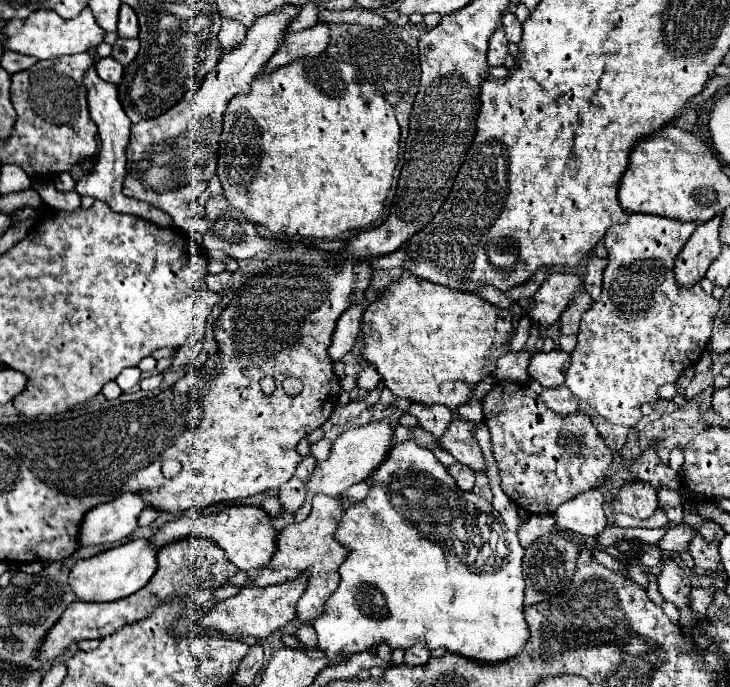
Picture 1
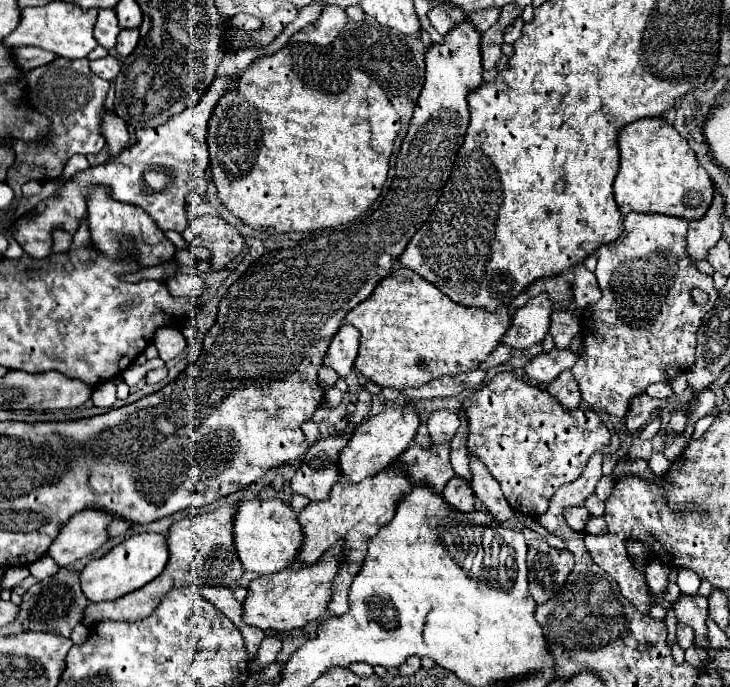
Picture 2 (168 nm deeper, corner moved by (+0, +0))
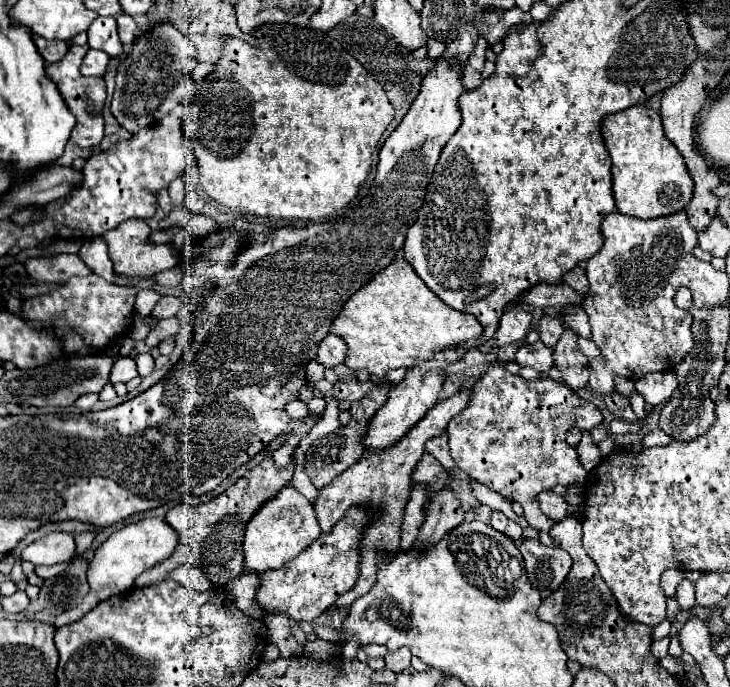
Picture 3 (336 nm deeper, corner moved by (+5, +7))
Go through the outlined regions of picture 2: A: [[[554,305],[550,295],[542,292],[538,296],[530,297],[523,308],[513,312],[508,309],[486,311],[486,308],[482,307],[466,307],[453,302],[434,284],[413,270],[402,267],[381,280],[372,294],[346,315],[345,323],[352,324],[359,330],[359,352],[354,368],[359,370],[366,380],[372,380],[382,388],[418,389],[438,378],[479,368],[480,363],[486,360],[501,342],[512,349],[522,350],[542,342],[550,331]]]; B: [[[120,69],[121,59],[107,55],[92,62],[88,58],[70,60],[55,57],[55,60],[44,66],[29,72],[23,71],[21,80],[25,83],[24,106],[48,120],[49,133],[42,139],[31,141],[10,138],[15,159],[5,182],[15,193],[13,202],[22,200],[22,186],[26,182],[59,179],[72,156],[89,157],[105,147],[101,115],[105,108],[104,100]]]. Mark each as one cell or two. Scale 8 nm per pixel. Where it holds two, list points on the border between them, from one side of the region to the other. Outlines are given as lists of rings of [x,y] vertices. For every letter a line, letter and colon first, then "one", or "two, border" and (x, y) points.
A: two, border (512, 312), (510, 315), (510, 325), (503, 334), (501, 341)
B: two, border (90, 61), (89, 67), (99, 77), (111, 83)

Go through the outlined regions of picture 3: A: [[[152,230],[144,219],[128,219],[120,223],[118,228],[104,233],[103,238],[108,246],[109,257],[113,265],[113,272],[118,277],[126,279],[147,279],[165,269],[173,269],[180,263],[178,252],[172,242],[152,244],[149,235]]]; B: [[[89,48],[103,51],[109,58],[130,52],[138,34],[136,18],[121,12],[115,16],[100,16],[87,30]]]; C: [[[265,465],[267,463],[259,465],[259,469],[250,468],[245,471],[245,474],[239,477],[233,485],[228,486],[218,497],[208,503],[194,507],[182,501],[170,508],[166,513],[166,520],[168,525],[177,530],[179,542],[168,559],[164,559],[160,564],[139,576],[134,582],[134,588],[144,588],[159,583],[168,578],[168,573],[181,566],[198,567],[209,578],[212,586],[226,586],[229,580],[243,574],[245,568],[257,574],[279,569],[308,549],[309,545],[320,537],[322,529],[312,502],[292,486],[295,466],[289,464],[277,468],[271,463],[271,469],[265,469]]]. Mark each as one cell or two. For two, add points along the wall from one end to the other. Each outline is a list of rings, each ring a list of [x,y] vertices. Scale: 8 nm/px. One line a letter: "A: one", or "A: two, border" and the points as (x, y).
A: one
B: two, border (114, 16), (117, 36), (124, 51)
C: two, border (291, 484), (267, 500), (246, 523), (241, 545), (243, 564), (246, 567)

